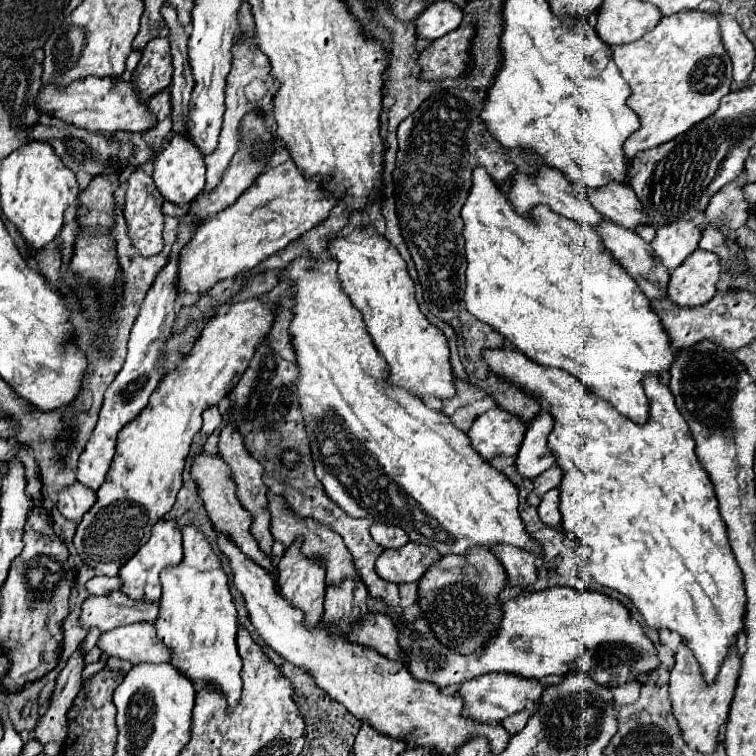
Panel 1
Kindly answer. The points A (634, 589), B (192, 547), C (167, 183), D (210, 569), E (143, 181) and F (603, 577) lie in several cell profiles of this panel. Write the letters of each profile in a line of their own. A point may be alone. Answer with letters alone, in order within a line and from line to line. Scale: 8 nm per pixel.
A F
B D
C
E

